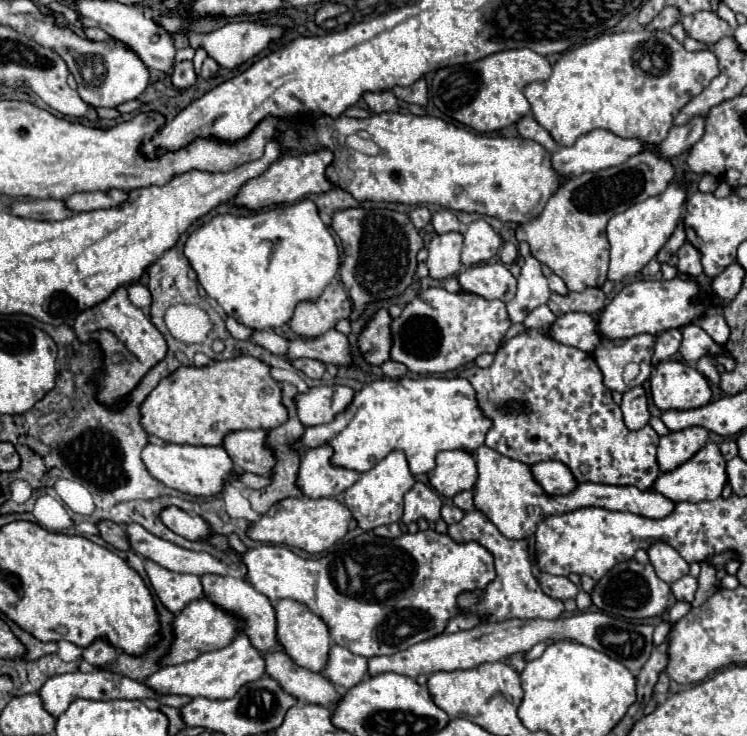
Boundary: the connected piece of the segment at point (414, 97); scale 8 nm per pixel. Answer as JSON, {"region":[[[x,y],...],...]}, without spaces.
{"region":[[[421,78],[417,80],[413,86],[407,86],[407,88],[393,88],[393,94],[399,98],[399,100],[405,100],[409,104],[419,104],[419,106],[425,106],[427,104],[427,82]]]}

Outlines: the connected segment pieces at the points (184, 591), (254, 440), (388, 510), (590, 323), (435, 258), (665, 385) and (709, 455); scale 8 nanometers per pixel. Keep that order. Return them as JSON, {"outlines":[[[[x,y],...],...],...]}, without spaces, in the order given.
{"outlines":[[[[145,560],[145,572],[157,598],[173,614],[181,612],[181,608],[185,608],[185,604],[189,604],[191,600],[203,598],[201,580],[193,574],[171,572],[153,560]]],[[[239,430],[229,432],[223,440],[225,452],[235,466],[245,472],[253,472],[259,476],[269,476],[275,464],[271,450],[265,448],[265,430]]],[[[391,452],[385,456],[379,464],[375,464],[371,470],[363,472],[359,480],[345,490],[345,504],[353,512],[353,518],[357,520],[363,530],[373,530],[383,524],[399,522],[403,516],[403,496],[413,488],[415,480],[407,466],[407,458],[403,452]]],[[[569,312],[565,316],[559,316],[551,324],[547,334],[561,344],[575,346],[585,352],[593,352],[595,346],[601,342],[593,316],[581,312]]],[[[461,232],[433,236],[427,258],[429,276],[435,280],[445,280],[455,276],[461,270],[461,246],[463,246]]],[[[665,360],[649,378],[651,398],[659,410],[691,410],[711,400],[711,388],[703,374],[685,362]]],[[[707,442],[693,458],[689,458],[685,464],[677,466],[673,472],[663,472],[653,482],[653,490],[669,498],[671,502],[703,502],[703,500],[715,500],[721,496],[723,486],[727,484],[727,472],[725,472],[725,460],[719,452],[719,446],[715,442]]]]}

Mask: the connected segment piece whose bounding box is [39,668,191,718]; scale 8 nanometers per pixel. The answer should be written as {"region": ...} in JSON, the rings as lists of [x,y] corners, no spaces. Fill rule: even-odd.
{"region":[[[95,668],[91,672],[71,672],[71,674],[57,674],[51,676],[39,690],[39,696],[43,700],[43,708],[51,714],[51,716],[59,716],[67,710],[67,706],[77,700],[77,698],[87,698],[87,700],[115,700],[115,698],[129,698],[129,700],[147,700],[147,698],[155,698],[165,706],[173,706],[173,708],[181,708],[185,704],[191,702],[189,696],[157,696],[151,688],[147,688],[141,682],[135,682],[127,676],[121,676],[117,672],[109,672],[109,670],[101,670]]]}

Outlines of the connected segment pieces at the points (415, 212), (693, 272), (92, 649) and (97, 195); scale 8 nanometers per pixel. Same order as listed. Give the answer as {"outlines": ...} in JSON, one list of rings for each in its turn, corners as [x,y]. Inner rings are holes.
{"outlines":[[[[417,206],[417,208],[413,208],[411,210],[411,222],[415,224],[415,228],[425,228],[429,222],[431,222],[431,212],[429,212],[429,208],[425,208],[425,206]]],[[[685,242],[679,248],[677,256],[679,256],[679,266],[677,266],[679,272],[683,272],[687,276],[693,276],[693,278],[703,272],[703,268],[701,268],[701,256],[699,256],[699,252],[689,242]]],[[[97,638],[93,644],[89,644],[83,650],[83,658],[91,664],[91,666],[103,666],[107,662],[111,662],[117,654],[117,648],[113,644],[109,644],[105,638]]],[[[107,190],[107,192],[81,192],[81,194],[73,194],[65,200],[65,204],[73,210],[73,212],[91,212],[91,210],[99,210],[99,208],[113,208],[119,206],[127,200],[127,192],[123,190]]]]}

